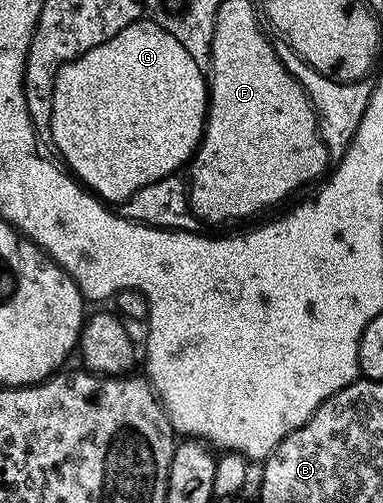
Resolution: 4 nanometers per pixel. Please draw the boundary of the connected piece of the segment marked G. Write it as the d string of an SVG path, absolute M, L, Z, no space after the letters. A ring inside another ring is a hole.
M127 29L122 31L114 31L112 37L112 45L98 45L100 53L94 53L90 49L81 49L68 57L62 59L62 65L54 65L52 69L52 83L50 89L54 89L54 109L50 111L52 123L50 128L56 131L56 144L60 146L55 148L55 154L64 151L63 155L68 155L68 162L72 163L72 167L76 167L76 171L80 171L80 175L84 175L84 179L88 179L91 188L100 187L100 191L104 191L104 195L112 195L112 205L120 205L120 195L125 195L127 199L135 194L140 187L140 183L149 183L151 179L156 179L156 175L164 175L164 171L169 171L175 176L180 170L182 161L190 152L197 150L193 145L192 139L200 139L196 135L196 131L204 131L204 127L196 127L196 119L206 119L202 113L204 108L204 85L200 83L200 75L196 75L196 71L192 71L192 57L188 57L188 71L184 71L184 63L182 62L182 53L179 52L180 42L177 39L165 38L167 32L165 29ZM176 119L192 119L192 127L184 127L184 123L180 123L180 127L172 127L172 123L176 123Z

